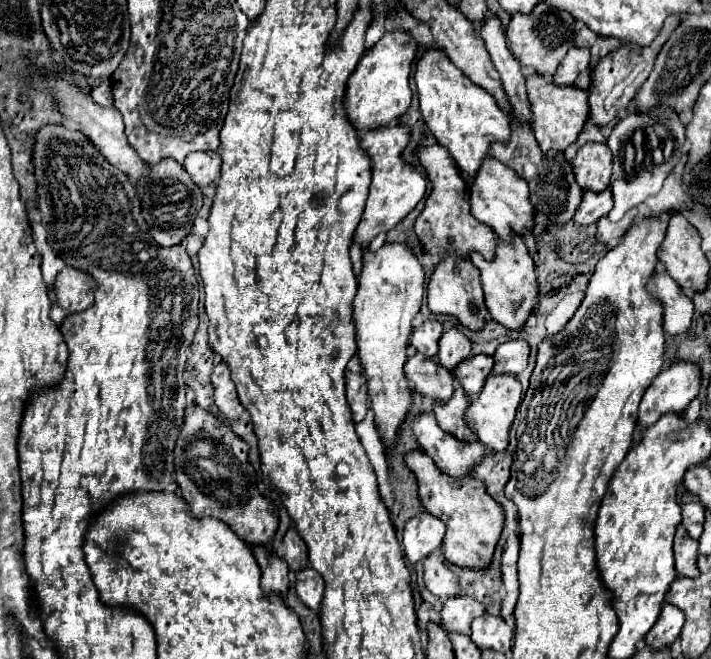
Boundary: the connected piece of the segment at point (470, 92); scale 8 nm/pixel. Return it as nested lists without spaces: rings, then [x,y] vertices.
[[[442,50],[426,52],[416,64],[414,78],[420,94],[420,112],[428,130],[436,136],[438,144],[450,152],[460,172],[468,178],[476,178],[482,162],[490,156],[490,146],[510,140],[508,114],[496,104],[492,94],[470,82]]]

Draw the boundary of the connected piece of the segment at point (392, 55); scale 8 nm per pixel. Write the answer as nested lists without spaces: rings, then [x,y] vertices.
[[[392,30],[386,32],[372,48],[366,50],[362,60],[358,62],[354,74],[348,80],[344,108],[354,122],[354,126],[362,132],[364,128],[378,128],[388,126],[392,120],[400,118],[410,102],[412,102],[412,90],[410,90],[410,68],[416,58],[418,44],[412,38],[408,30]]]

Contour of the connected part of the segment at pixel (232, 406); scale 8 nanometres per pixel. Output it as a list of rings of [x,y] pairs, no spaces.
[[[218,364],[214,366],[212,372],[212,386],[214,386],[214,400],[216,406],[220,408],[220,412],[228,418],[228,420],[238,420],[244,412],[244,406],[238,400],[236,394],[236,386],[230,378],[230,370],[226,364]]]

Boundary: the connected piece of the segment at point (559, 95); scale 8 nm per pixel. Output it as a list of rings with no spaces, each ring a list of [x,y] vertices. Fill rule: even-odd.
[[[540,74],[530,76],[526,80],[526,84],[528,84],[528,98],[532,104],[532,112],[534,112],[532,130],[534,130],[534,136],[540,144],[542,152],[548,152],[548,150],[564,152],[570,144],[574,144],[578,140],[578,134],[582,132],[582,128],[590,116],[588,92],[578,86],[556,86]]]

